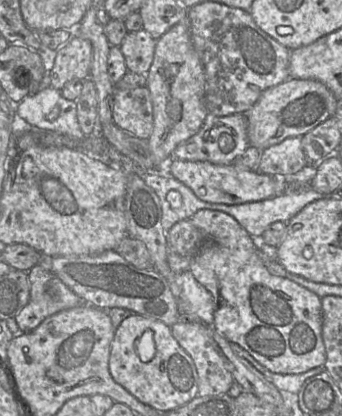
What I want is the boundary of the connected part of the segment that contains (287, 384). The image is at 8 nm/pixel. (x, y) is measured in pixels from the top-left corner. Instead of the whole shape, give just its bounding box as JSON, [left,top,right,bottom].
[231,343,324,396]

